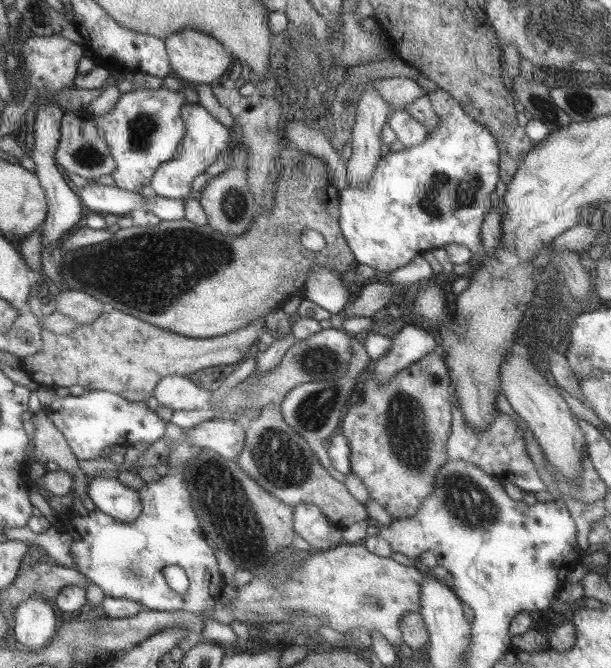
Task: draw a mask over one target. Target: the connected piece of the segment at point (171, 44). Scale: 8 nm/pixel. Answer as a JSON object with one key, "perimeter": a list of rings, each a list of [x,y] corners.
{"perimeter":[[[191,28],[175,32],[173,36],[167,36],[163,42],[165,42],[167,56],[169,56],[169,66],[173,70],[171,74],[185,86],[189,86],[189,84],[195,84],[195,86],[217,84],[219,78],[223,76],[223,72],[231,64],[231,54],[227,54],[225,46],[217,38],[197,32],[197,30],[191,30]]]}

